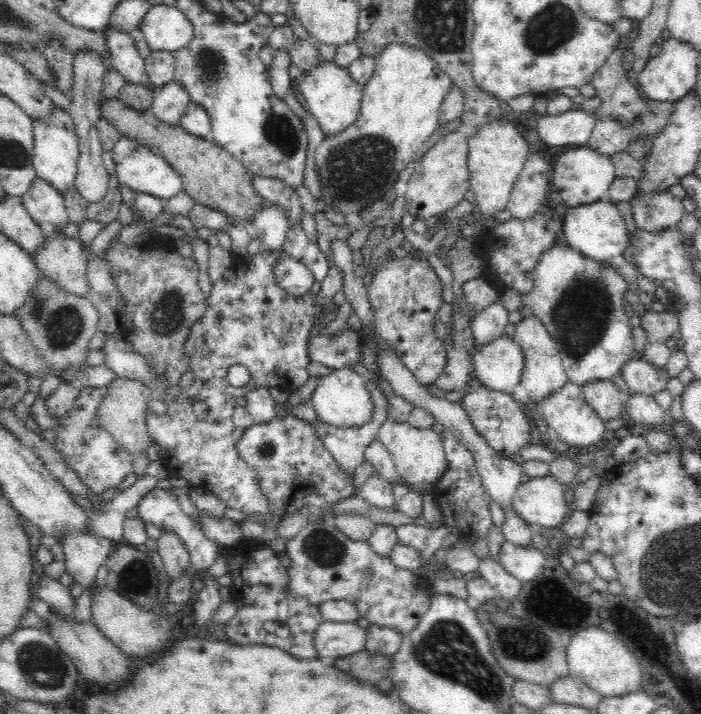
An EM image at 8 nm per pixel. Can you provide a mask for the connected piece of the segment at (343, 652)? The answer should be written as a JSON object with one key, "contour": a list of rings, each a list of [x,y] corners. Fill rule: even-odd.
{"contour":[[[322,621],[314,632],[314,643],[320,658],[346,657],[365,649],[366,629],[356,621]]]}

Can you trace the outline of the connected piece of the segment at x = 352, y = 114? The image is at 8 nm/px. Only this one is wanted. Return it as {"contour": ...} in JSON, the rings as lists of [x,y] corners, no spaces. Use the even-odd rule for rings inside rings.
{"contour":[[[333,60],[329,63],[322,63],[320,66],[316,64],[308,72],[309,75],[304,81],[299,82],[299,90],[323,136],[336,136],[344,132],[356,122],[360,114],[362,86],[352,80],[347,69],[340,69],[334,65]]]}

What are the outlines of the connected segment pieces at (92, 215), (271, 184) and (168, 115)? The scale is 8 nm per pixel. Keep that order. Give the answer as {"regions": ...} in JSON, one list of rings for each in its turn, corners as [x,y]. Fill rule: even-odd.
{"regions":[[[[109,175],[109,190],[107,195],[98,204],[89,204],[86,212],[86,219],[105,227],[114,222],[119,213],[120,205],[123,203],[120,192],[120,179],[114,175]]],[[[253,174],[252,191],[264,200],[264,204],[276,204],[285,208],[291,224],[300,223],[303,210],[300,200],[295,190],[287,186],[284,181]]],[[[176,79],[154,87],[153,97],[150,110],[158,120],[170,125],[180,122],[191,102],[188,91]]]]}

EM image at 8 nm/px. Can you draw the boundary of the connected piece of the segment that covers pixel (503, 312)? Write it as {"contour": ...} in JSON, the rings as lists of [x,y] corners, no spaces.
{"contour":[[[500,298],[494,299],[486,308],[478,311],[471,322],[476,344],[482,346],[493,338],[504,335],[509,324],[508,318],[508,309]]]}

